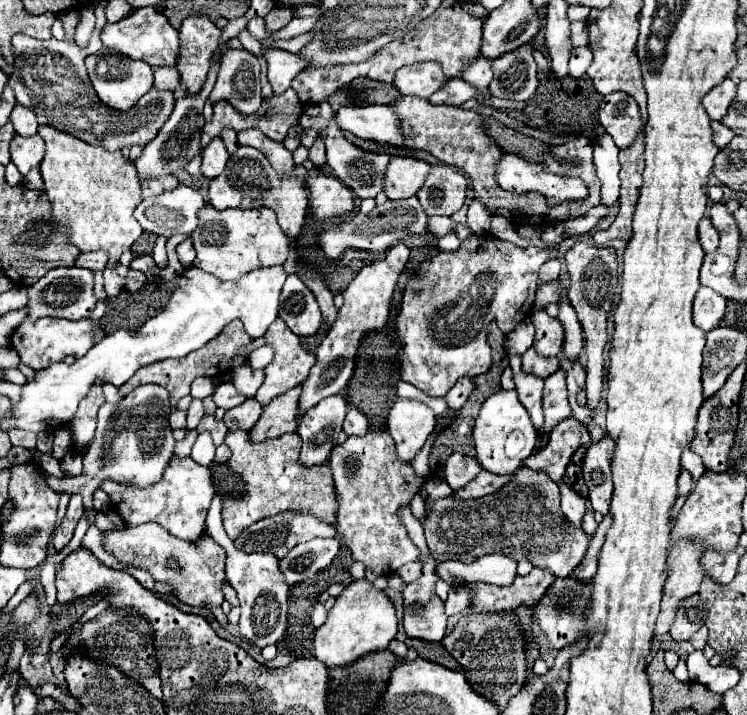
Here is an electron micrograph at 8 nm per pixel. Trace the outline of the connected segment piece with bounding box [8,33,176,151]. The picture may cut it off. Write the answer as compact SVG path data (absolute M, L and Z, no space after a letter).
M18 33L12 37L14 71L8 75L8 87L14 91L14 97L20 105L38 113L40 125L56 127L90 145L102 145L106 151L120 151L132 145L148 145L168 121L176 101L174 93L160 91L152 85L150 91L140 97L136 107L128 111L116 111L104 105L96 97L84 67L84 57L96 53L100 47L100 37L92 37L90 45L80 49L74 41L68 39L58 41L52 37L42 41Z

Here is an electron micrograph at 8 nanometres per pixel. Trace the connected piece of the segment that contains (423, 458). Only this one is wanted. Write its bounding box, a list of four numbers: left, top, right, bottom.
[412,433,436,479]

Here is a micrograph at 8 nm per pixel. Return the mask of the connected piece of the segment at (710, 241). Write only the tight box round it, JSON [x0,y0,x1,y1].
[698,217,718,253]

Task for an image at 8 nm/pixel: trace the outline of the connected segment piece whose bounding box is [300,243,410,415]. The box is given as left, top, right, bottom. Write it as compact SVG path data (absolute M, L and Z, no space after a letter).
M398 243L386 253L386 259L362 267L358 271L358 275L354 277L354 281L344 289L344 293L342 293L344 305L340 307L340 315L316 351L318 361L312 367L310 377L302 383L300 415L304 415L312 405L322 401L324 397L340 393L348 385L348 381L354 373L354 361L356 361L360 341L364 339L366 333L380 331L388 323L392 295L394 295L394 289L398 285L398 277L406 267L408 257L410 257L408 247L404 243Z

